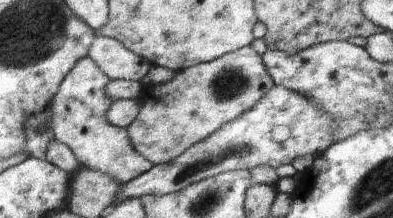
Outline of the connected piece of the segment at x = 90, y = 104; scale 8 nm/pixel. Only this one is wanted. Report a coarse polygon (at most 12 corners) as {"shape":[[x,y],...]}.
{"shape":[[88,55],[54,95],[52,132],[81,167],[124,184],[154,164],[109,123]]}

